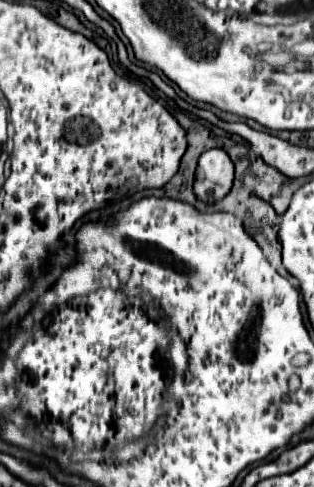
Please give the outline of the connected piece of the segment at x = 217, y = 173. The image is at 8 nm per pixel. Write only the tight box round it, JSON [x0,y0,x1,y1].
[195,149,233,203]

